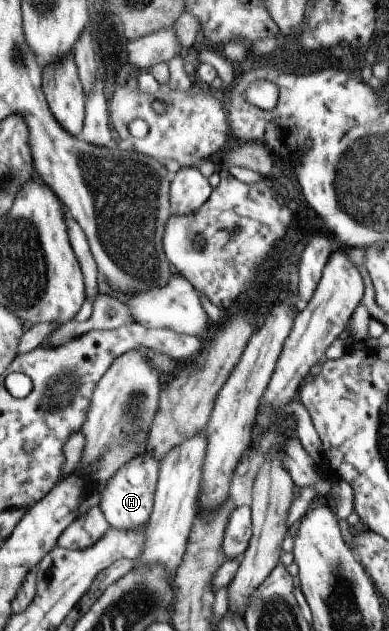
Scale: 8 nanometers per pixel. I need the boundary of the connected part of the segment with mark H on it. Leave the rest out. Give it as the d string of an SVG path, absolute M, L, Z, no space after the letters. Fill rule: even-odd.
M149 452L136 456L121 467L111 482L100 492L100 507L104 510L107 520L113 527L132 531L149 522L152 514L152 504L155 500L156 480L159 478L159 461Z

